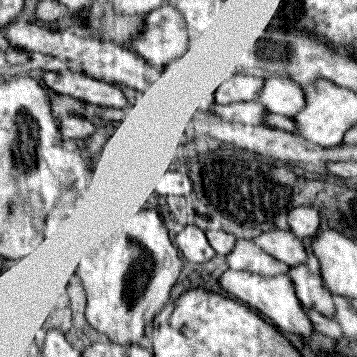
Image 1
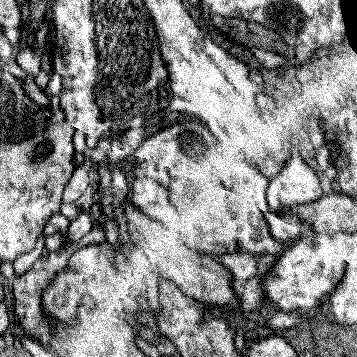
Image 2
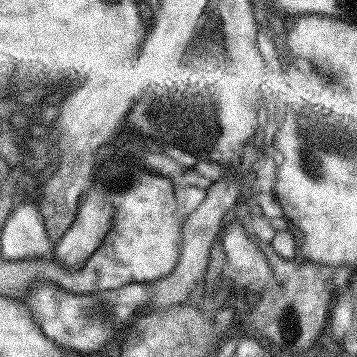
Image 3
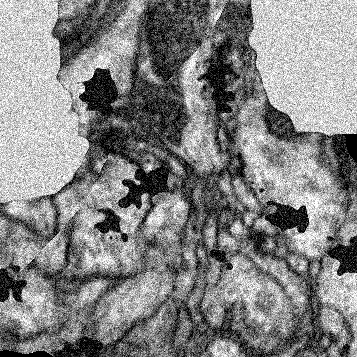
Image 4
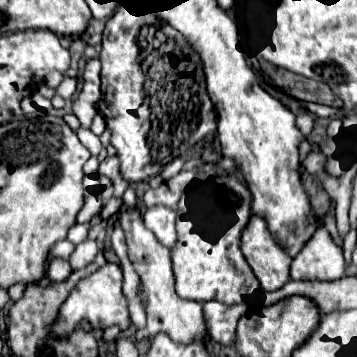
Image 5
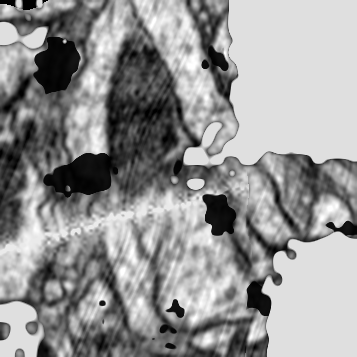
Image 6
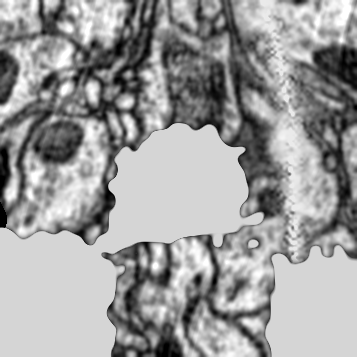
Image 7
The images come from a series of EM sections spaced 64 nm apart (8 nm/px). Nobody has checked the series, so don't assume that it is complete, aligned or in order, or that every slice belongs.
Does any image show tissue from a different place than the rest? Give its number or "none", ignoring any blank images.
1

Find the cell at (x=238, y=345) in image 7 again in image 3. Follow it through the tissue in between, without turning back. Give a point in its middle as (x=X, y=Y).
(x=201, y=226)

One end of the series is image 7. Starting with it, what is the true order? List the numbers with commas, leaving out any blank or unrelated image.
7, 4, 2, 5, 3, 6

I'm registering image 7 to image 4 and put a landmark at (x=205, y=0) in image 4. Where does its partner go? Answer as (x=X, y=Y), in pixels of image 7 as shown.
(x=164, y=62)

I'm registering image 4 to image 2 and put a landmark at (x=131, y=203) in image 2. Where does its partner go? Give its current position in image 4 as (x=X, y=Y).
(x=188, y=209)

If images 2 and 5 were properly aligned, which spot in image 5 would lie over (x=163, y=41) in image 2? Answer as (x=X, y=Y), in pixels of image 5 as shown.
(x=215, y=83)

